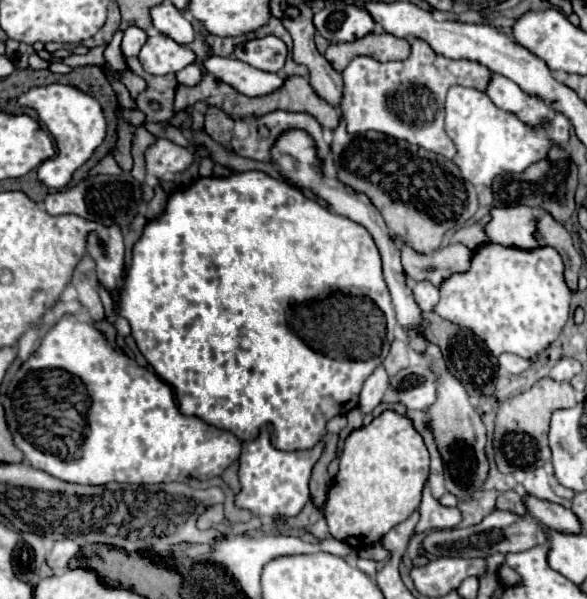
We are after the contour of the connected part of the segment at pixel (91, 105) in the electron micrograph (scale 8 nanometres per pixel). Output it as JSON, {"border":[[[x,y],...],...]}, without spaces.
{"border":[[[49,84],[29,90],[27,94],[19,96],[17,100],[21,106],[35,108],[41,122],[47,126],[51,136],[55,138],[57,152],[53,158],[45,160],[37,168],[39,180],[49,188],[63,188],[69,184],[71,174],[89,160],[93,150],[103,142],[105,138],[105,116],[101,110],[101,104],[87,92],[81,92],[75,86],[69,84]]]}

